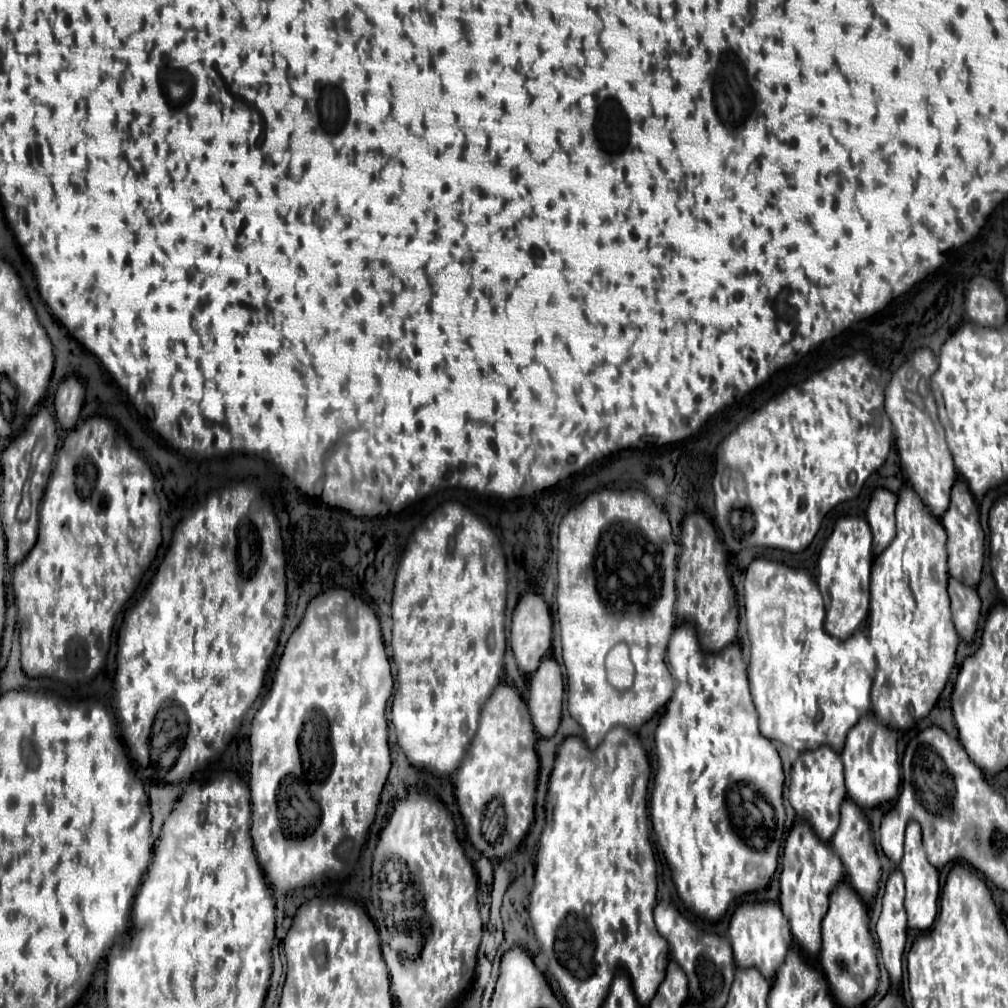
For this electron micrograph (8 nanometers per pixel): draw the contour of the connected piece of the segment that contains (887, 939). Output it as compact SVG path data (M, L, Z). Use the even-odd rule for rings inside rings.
M895 869L885 883L885 895L881 901L883 911L875 927L881 947L881 959L885 969L889 971L893 989L901 981L901 959L907 943L907 913L903 901L905 901L903 873Z

